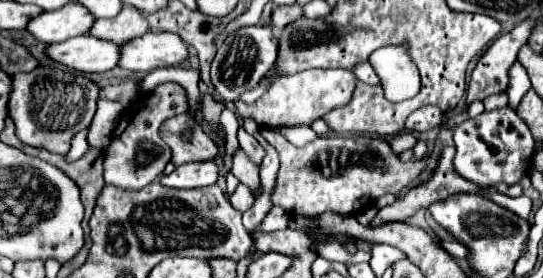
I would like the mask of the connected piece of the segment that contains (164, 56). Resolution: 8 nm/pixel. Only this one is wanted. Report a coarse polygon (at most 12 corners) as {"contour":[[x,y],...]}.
{"contour":[[148,30],[120,46],[118,66],[148,74],[186,58],[178,34]]}

